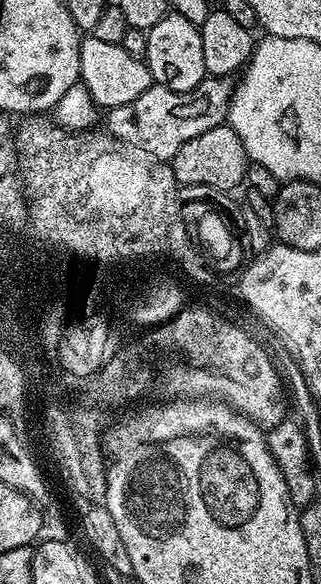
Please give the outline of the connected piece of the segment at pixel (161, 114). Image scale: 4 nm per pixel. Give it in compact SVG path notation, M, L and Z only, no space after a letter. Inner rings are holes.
M211 76L193 86L193 90L184 92L169 90L165 86L152 83L151 87L145 90L145 94L133 98L133 102L112 108L106 113L106 135L136 153L144 152L144 157L170 162L177 150L185 146L185 142L226 121L233 91L231 82L226 76Z

